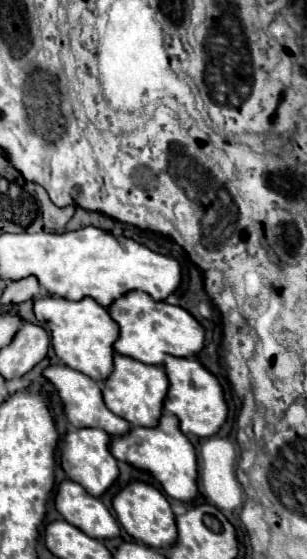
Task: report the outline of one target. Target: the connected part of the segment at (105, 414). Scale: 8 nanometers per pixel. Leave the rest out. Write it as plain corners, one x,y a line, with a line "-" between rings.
49,366
49,368
45,370
45,376
47,376
47,378
53,382
53,386
59,390
59,396
61,396
61,400
63,400
63,404
65,404
65,416
67,416
69,424
73,424
75,428
101,428
101,430
105,430
109,436
123,436
123,434
129,432
131,424
129,424
125,418
113,414
113,412
105,406
101,386
99,386
95,380
91,380
89,376
85,376
85,374
77,372
77,370
71,370
71,368
67,368
67,366

